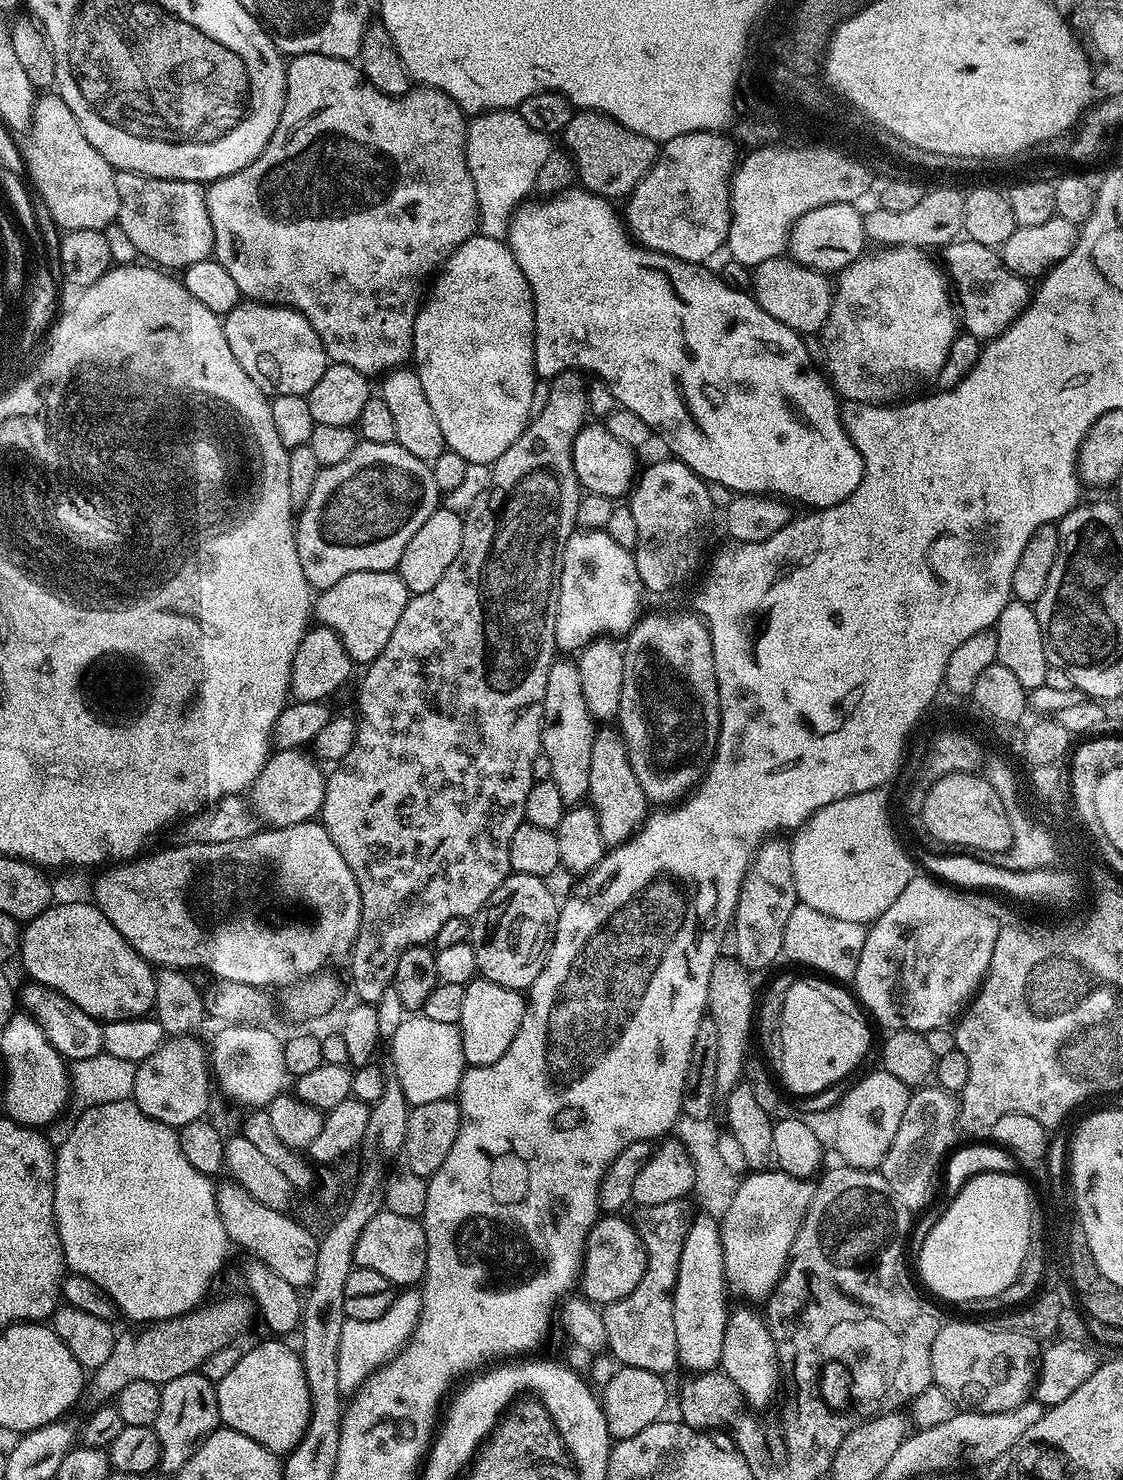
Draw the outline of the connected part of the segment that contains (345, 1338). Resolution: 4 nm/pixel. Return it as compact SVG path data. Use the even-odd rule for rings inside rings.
M404 1290L382 1314L382 1318L369 1320L345 1319L342 1326L342 1338L338 1341L338 1390L342 1394L355 1393L356 1389L392 1358L412 1337L420 1317L422 1298L419 1291Z

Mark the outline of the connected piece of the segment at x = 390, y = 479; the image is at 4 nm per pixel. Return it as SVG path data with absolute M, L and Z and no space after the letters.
M395 442L357 443L350 458L338 462L338 466L321 468L306 506L299 509L295 521L296 549L298 562L302 562L302 574L306 574L313 589L323 590L334 586L334 582L342 582L346 574L393 571L399 565L402 550L406 550L406 542L422 530L422 522L434 514L441 500L442 494L434 482L431 467L414 458L410 450L402 450L402 446Z

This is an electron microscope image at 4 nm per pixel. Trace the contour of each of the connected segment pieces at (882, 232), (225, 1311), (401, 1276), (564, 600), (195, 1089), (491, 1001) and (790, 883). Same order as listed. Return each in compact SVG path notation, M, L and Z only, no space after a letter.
M945 186L936 189L934 194L927 195L918 206L907 210L886 210L873 207L873 212L865 211L864 234L876 246L893 246L896 248L922 248L926 250L939 249L945 244L951 244L964 230L964 212L962 206L964 192L961 189Z
M247 1295L228 1296L225 1300L216 1300L213 1304L205 1303L199 1308L194 1308L184 1316L175 1316L169 1320L158 1320L149 1323L141 1332L123 1332L117 1335L114 1342L114 1350L110 1353L110 1358L102 1362L90 1376L86 1384L86 1396L93 1400L93 1405L104 1406L115 1401L117 1394L122 1390L122 1386L127 1386L130 1382L154 1382L163 1386L174 1378L182 1378L182 1374L203 1369L206 1358L210 1354L218 1354L218 1350L227 1348L237 1343L236 1339L247 1330L252 1324L252 1312L254 1316L254 1305Z
M381 1211L366 1222L358 1246L354 1246L354 1262L357 1268L375 1270L394 1286L416 1286L424 1279L426 1270L426 1230L420 1220L402 1218L402 1214Z
M602 530L573 532L560 556L560 587L556 593L554 622L557 649L564 654L576 654L597 638L620 638L631 632L642 615L640 595L645 592L638 578L636 557L629 549L618 546L618 542Z
M195 1035L172 1036L165 1039L150 1058L140 1061L136 1070L133 1097L141 1110L147 1116L154 1118L163 1124L169 1124L171 1128L179 1129L186 1122L194 1122L205 1115L208 1108L208 1084L210 1088L210 1052L196 1041Z
M473 978L464 985L462 998L462 1018L458 1025L462 1034L462 1054L465 1065L477 1068L498 1062L502 1054L506 1054L510 1042L514 1042L514 1034L522 1026L525 997L515 988L498 986L483 978Z
M768 838L748 863L746 874L736 903L736 914L730 925L731 935L736 935L734 955L745 968L768 968L776 959L781 959L784 950L784 931L790 914L797 906L792 865L792 845L787 839Z

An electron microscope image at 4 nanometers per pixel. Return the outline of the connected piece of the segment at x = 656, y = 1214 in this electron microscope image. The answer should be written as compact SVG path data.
M682 1199L635 1209L634 1223L646 1246L648 1269L646 1274L642 1274L642 1282L638 1282L626 1298L607 1305L602 1312L608 1339L607 1351L612 1352L617 1365L661 1374L668 1374L672 1367L677 1367L672 1292L676 1289L682 1246L694 1219L694 1212L688 1209L688 1203L687 1199Z

